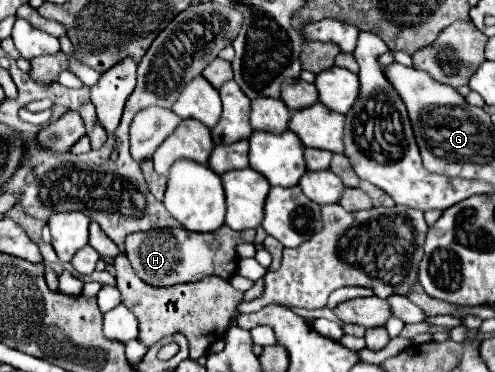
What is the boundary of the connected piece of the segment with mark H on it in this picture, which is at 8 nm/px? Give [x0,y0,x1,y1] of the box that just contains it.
[125,226,255,286]

